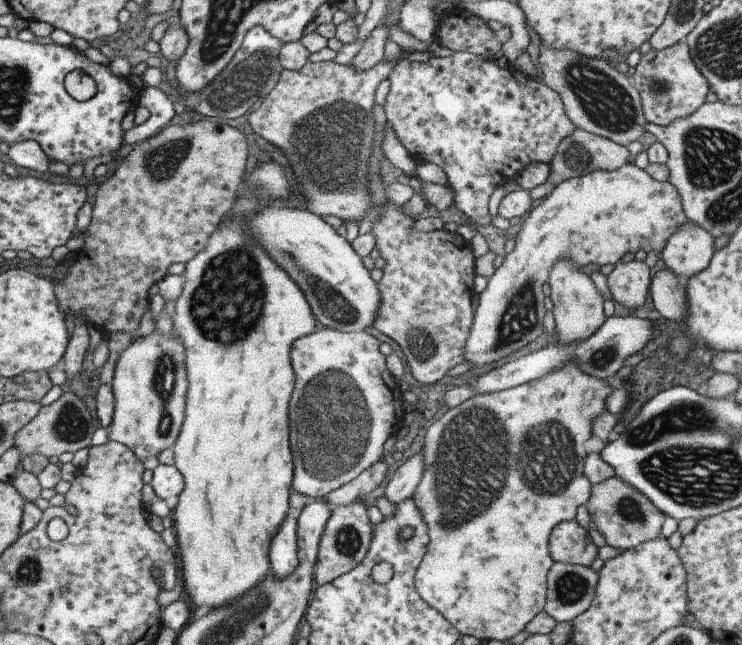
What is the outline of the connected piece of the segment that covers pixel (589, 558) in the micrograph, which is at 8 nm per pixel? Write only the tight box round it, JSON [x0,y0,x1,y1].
[548,519,598,567]

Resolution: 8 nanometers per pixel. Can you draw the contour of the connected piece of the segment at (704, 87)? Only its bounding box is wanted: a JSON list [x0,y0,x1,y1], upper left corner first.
[630,41,708,127]

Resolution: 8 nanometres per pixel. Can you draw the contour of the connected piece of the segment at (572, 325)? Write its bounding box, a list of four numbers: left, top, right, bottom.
[546,259,606,345]

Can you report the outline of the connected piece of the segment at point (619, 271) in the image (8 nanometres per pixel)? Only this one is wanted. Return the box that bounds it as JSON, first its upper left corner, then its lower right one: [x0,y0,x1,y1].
[606,261,650,308]

